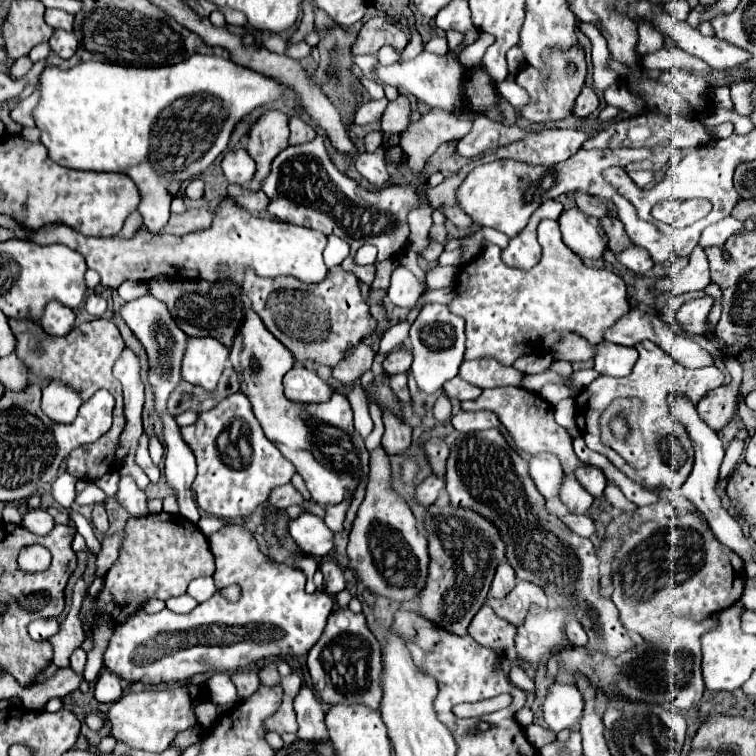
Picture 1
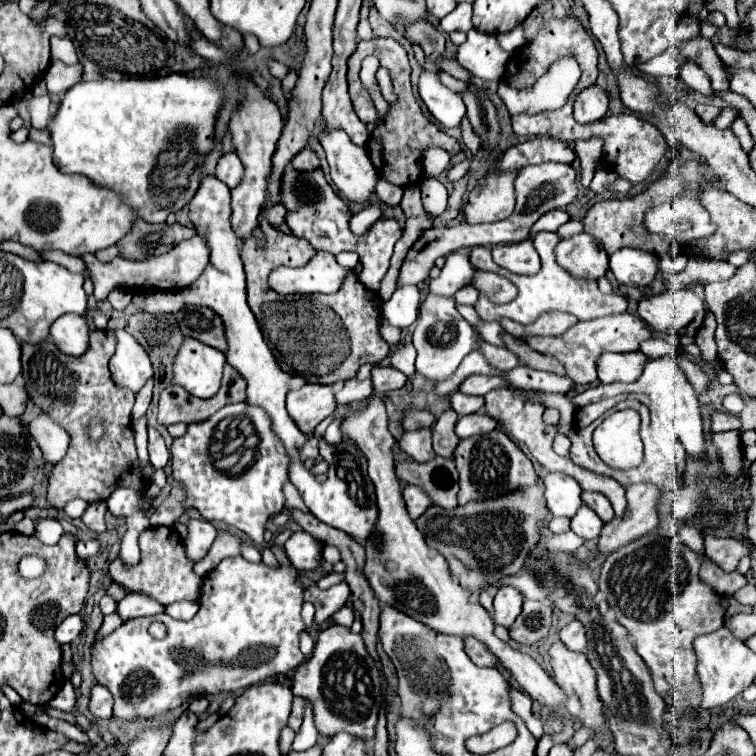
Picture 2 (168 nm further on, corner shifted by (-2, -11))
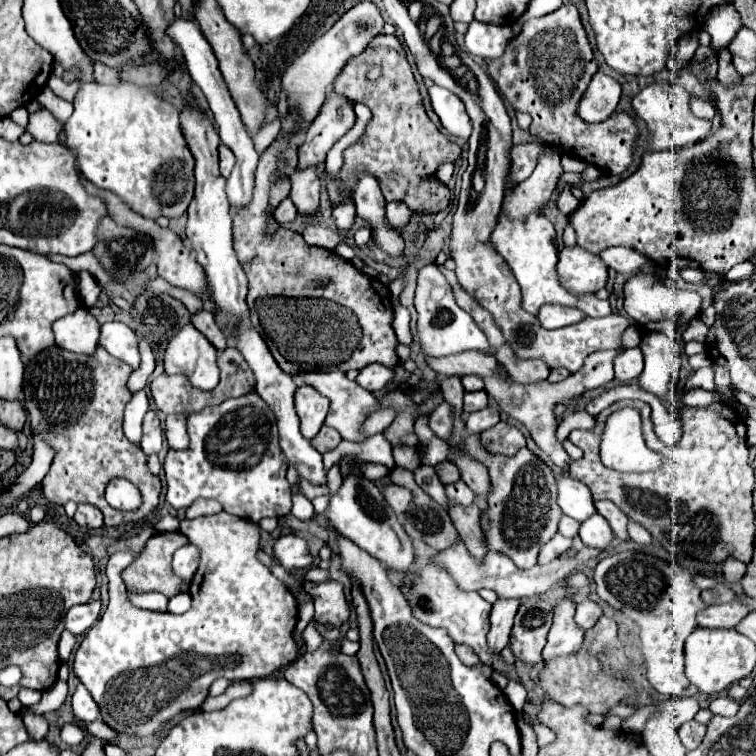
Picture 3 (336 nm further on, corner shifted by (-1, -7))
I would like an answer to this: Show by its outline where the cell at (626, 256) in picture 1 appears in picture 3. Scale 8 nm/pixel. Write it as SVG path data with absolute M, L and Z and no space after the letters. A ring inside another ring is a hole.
M625 246L605 248L603 252L599 252L599 258L605 262L605 266L609 266L621 274L635 274L635 272L639 272L639 268L643 264L649 262L645 256L641 256L639 252L633 252L631 248L625 248Z

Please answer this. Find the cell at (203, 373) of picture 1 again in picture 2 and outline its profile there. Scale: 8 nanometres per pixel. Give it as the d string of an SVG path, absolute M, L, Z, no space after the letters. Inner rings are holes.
M186 338L174 362L172 382L186 388L192 396L212 398L220 388L224 364L226 356L220 350Z

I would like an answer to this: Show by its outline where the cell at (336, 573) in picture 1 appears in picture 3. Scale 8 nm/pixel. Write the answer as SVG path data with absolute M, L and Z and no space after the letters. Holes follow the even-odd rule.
M335 580L325 582L305 582L305 590L315 600L315 620L319 624L329 624L339 628L349 620L349 604L343 594L343 586Z

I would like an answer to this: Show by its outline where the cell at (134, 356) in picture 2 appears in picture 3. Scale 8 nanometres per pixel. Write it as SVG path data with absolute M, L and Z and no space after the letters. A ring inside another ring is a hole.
M107 322L101 326L101 340L99 344L115 358L131 364L135 370L139 366L139 348L137 336L133 330L123 322Z

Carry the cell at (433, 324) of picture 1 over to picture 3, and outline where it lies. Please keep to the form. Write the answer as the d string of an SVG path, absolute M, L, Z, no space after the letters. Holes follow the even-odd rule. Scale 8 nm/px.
M425 264L423 268L419 268L417 290L415 290L415 308L419 314L417 336L419 336L419 344L423 348L423 354L435 356L435 358L457 354L463 350L483 350L483 352L491 354L485 334L477 328L473 318L455 304L451 286L447 284L445 276L437 270L435 264Z

